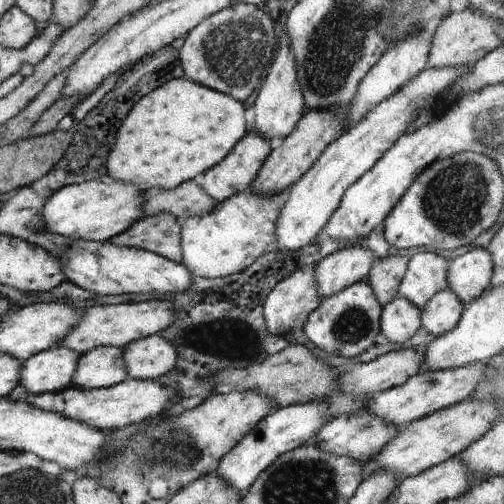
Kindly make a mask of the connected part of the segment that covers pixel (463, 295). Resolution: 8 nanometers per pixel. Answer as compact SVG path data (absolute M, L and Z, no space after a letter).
M477 247L449 262L447 289L466 306L490 288L492 274L493 263L490 254Z

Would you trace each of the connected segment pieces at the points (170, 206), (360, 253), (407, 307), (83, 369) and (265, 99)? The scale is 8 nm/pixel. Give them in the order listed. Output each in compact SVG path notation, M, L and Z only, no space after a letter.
M187 181L171 190L151 187L143 190L143 214L170 214L180 226L191 217L211 214L218 202L194 182Z
M358 244L348 248L341 247L313 268L318 295L324 299L356 282L367 281L375 262L373 253Z
M397 296L382 307L379 319L381 333L391 344L407 342L421 328L421 310Z
M100 346L79 356L72 386L84 390L104 389L128 379L123 350Z
M287 35L280 39L278 52L275 52L273 64L263 81L258 98L254 100L254 124L247 126L248 130L260 136L263 140L288 137L298 125L300 118L306 114L305 105L299 84L296 81L294 54L290 51Z

